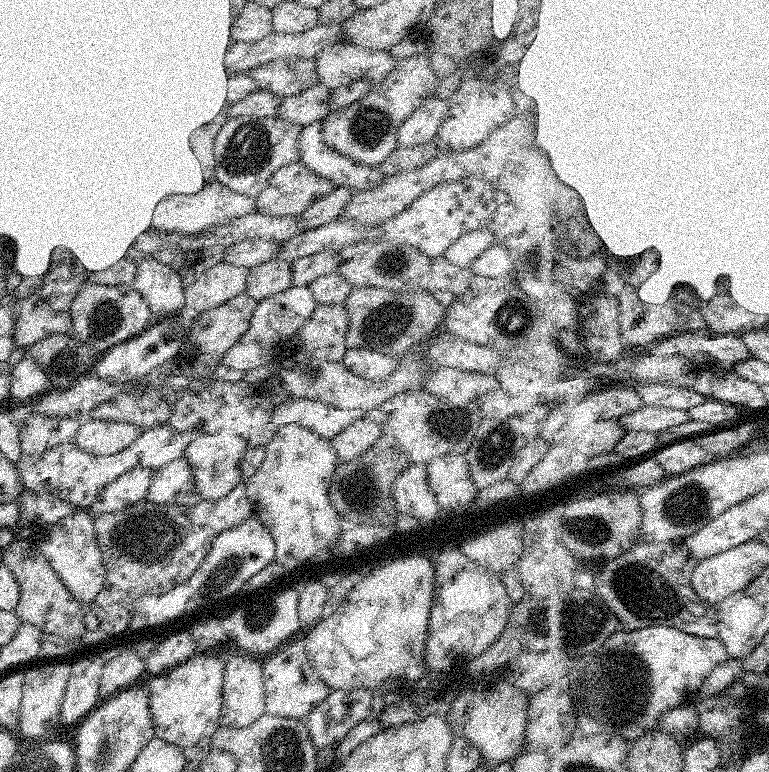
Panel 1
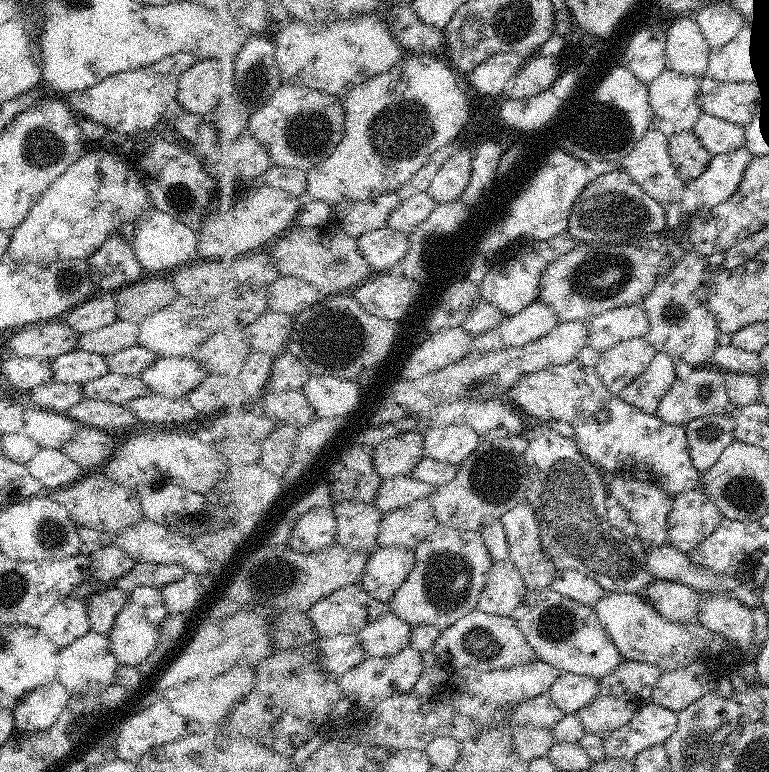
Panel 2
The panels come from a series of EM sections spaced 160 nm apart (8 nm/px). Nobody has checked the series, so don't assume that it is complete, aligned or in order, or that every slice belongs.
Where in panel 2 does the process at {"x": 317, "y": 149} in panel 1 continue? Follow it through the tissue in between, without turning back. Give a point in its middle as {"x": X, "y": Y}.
{"x": 480, "y": 640}

